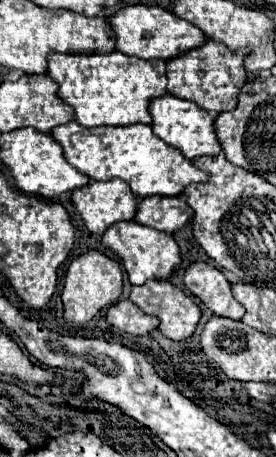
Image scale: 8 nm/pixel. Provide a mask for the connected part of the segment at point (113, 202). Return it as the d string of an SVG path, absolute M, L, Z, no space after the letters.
M111 178L107 182L91 180L91 184L73 190L71 200L87 230L99 236L115 222L133 220L137 206L137 198L119 178Z

